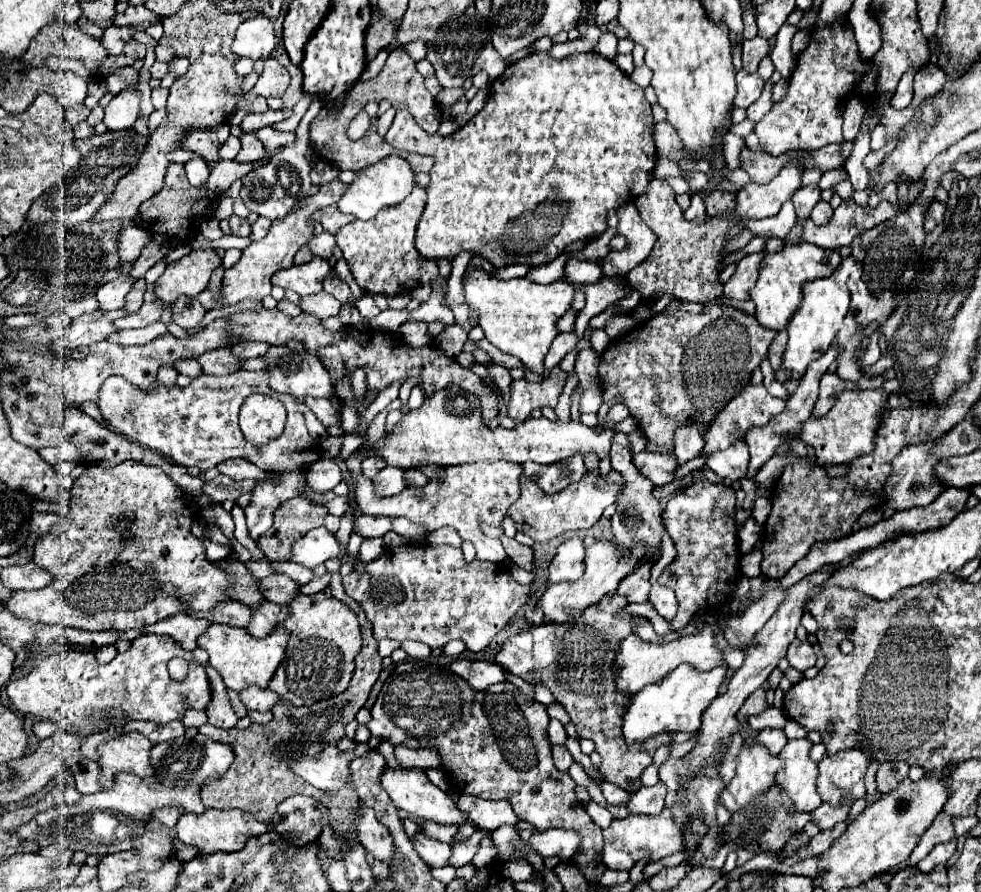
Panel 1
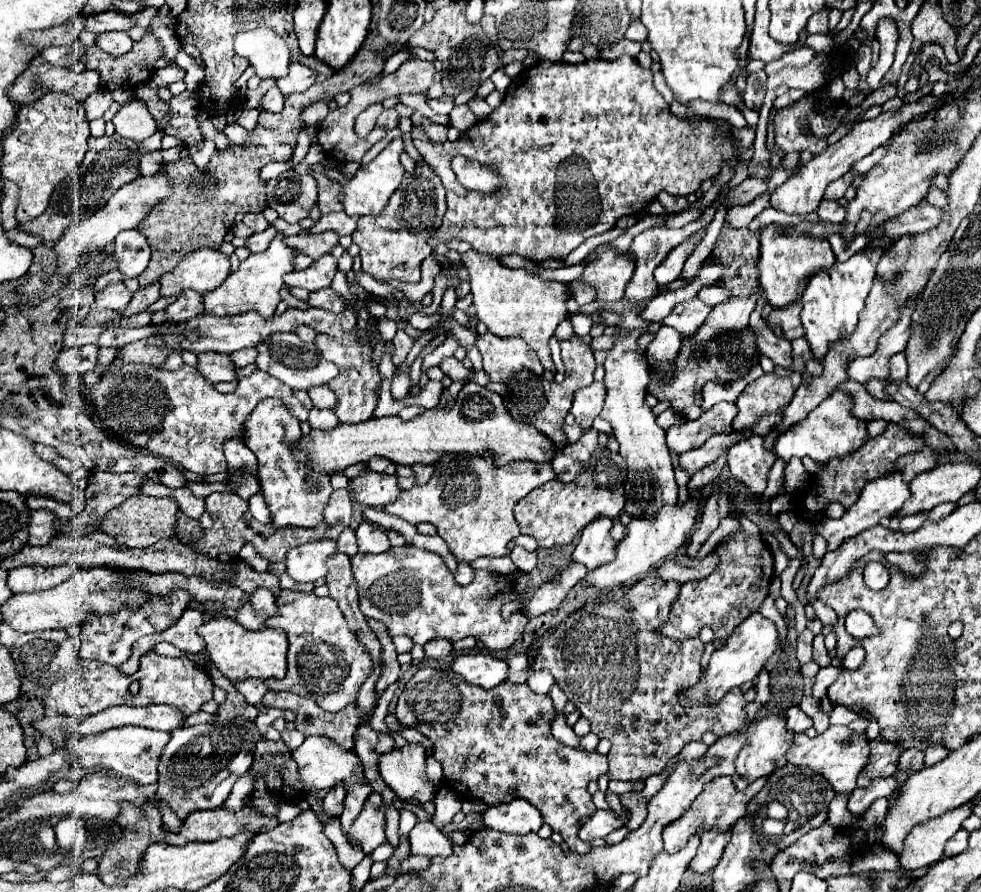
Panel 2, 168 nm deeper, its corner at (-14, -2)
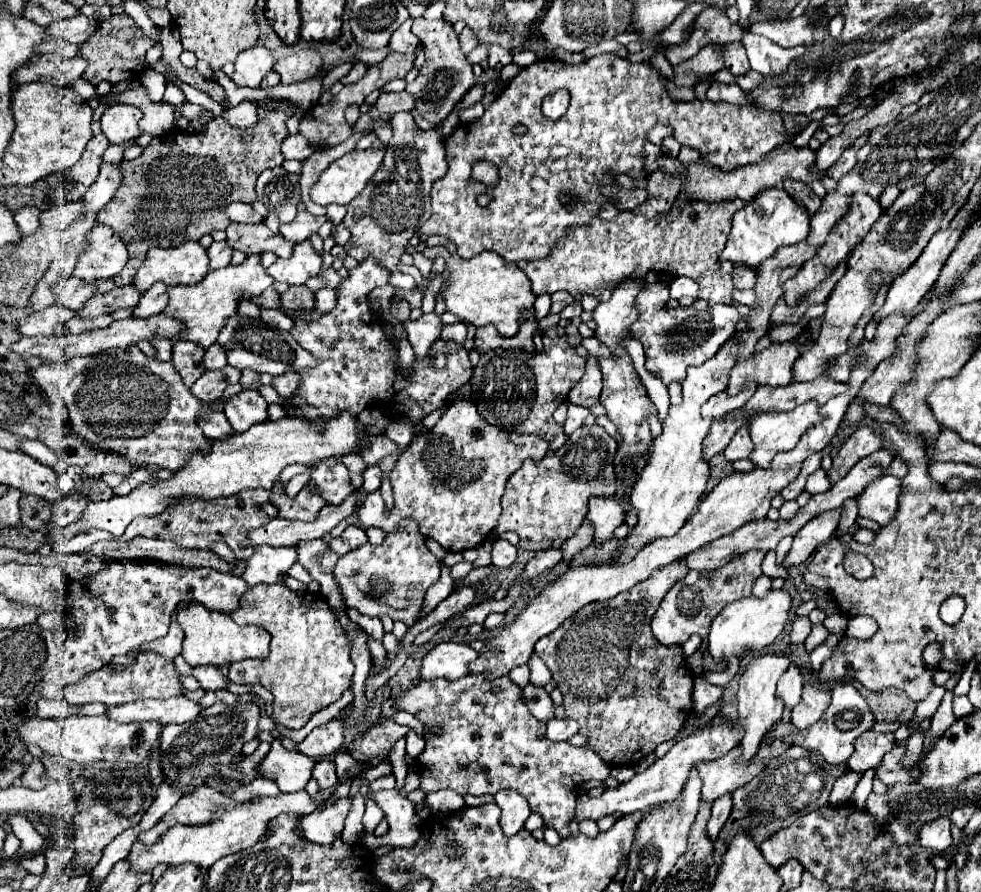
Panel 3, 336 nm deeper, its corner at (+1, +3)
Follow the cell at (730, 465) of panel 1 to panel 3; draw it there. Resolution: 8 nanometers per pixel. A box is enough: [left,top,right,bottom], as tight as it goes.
[723,426,753,462]

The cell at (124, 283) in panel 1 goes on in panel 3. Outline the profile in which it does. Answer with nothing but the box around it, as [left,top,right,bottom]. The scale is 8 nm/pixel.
[53,276,97,310]

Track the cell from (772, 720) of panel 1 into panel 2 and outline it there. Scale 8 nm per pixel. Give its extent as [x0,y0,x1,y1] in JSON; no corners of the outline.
[528,573,746,781]

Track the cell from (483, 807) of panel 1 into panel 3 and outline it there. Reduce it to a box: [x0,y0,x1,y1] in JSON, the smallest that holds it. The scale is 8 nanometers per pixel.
[495,790,531,836]

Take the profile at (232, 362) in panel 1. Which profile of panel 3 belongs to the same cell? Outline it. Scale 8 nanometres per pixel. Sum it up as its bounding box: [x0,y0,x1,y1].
[171,340,205,388]

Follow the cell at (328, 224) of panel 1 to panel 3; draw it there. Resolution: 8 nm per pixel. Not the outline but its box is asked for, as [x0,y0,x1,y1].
[279,212,327,242]

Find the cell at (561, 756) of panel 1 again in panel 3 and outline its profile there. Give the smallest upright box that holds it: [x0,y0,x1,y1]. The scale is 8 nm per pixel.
[521,684,553,722]

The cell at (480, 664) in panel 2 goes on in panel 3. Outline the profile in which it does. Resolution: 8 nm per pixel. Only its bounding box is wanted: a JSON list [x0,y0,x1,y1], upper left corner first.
[421,642,477,680]

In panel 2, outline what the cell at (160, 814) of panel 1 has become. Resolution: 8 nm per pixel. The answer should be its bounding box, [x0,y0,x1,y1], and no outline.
[158,719,260,819]

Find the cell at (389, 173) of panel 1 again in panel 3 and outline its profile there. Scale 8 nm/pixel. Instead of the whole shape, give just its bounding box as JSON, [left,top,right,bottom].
[311,150,383,206]

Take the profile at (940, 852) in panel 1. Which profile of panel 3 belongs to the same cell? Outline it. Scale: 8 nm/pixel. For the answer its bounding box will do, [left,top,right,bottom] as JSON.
[919,816,953,850]

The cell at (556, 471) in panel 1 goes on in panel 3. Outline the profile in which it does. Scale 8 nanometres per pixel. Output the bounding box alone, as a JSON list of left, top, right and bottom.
[563,404,589,436]

